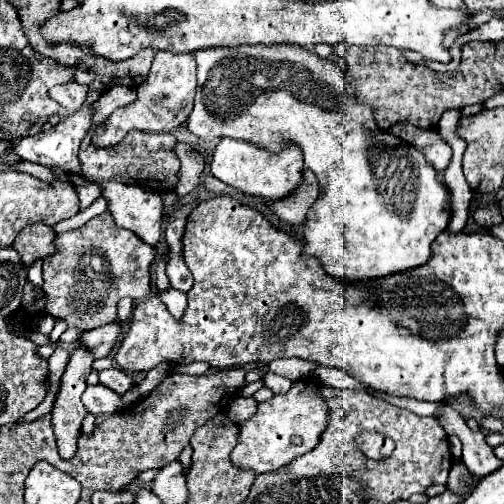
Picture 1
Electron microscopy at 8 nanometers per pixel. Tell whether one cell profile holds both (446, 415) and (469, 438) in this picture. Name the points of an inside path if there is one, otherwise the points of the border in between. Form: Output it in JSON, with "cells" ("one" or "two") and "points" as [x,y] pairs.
{"cells":"one","points":[[459,426]]}

